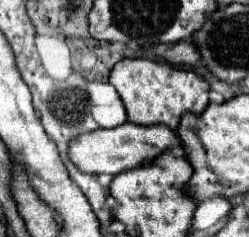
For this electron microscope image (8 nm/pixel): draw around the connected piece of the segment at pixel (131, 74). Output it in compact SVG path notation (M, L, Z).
M124 58L110 72L110 84L118 90L128 120L134 124L166 124L176 130L182 114L186 112L204 112L208 106L210 84L196 72L172 66L168 62L148 60L148 58Z

